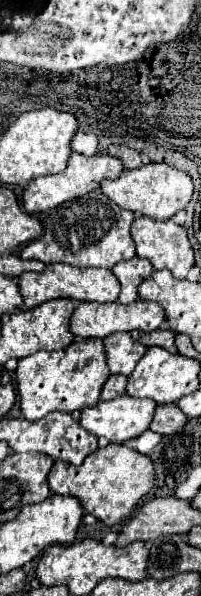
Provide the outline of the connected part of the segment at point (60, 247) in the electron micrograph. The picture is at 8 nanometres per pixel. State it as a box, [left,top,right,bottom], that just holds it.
[20,190,136,268]

